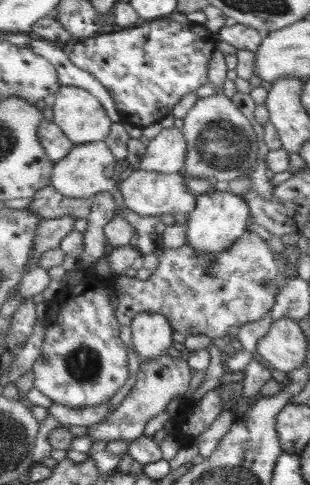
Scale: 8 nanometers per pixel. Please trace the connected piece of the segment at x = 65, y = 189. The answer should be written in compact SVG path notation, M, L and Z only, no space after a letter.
M96 141L84 144L75 144L70 153L55 161L51 175L51 185L57 189L63 197L74 197L73 199L88 200L92 199L97 193L112 192L114 201L116 201L116 210L120 213L126 206L123 197L118 190L118 184L124 179L120 172L122 162L110 152L104 141Z

